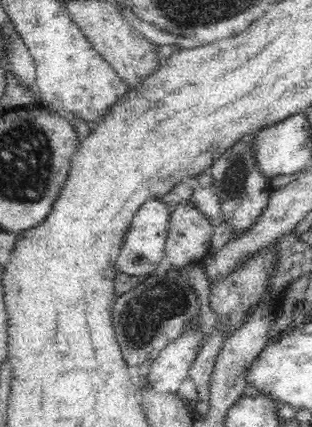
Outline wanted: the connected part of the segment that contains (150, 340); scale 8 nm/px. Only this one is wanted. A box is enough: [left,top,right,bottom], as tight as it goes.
[111,268,200,367]

